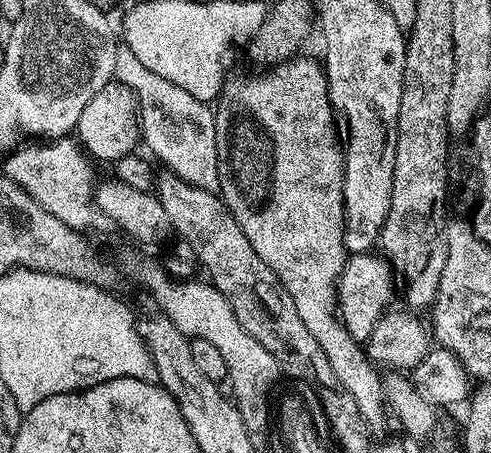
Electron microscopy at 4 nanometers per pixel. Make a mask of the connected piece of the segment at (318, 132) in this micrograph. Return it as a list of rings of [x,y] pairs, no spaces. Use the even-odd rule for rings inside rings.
[[[296,56],[290,61],[280,62],[278,66],[268,69],[265,73],[268,74],[264,78],[230,79],[228,77],[226,79],[225,85],[213,106],[216,124],[217,164],[220,172],[219,194],[223,203],[229,208],[229,212],[237,220],[237,224],[241,224],[241,232],[245,232],[249,244],[253,244],[253,252],[257,252],[257,256],[261,256],[261,260],[265,260],[265,264],[269,264],[273,276],[277,276],[277,280],[283,285],[285,292],[289,292],[290,298],[293,299],[293,305],[297,308],[297,316],[301,316],[301,324],[305,324],[305,328],[309,328],[310,334],[313,335],[313,340],[317,340],[317,344],[321,344],[321,352],[325,352],[329,365],[333,368],[333,376],[337,376],[337,380],[349,392],[349,396],[353,396],[353,400],[357,400],[357,408],[361,408],[361,416],[367,421],[368,427],[376,428],[375,426],[379,426],[383,422],[383,410],[385,414],[385,395],[381,374],[378,374],[380,371],[377,369],[376,363],[368,358],[366,349],[343,327],[343,320],[339,317],[337,309],[339,304],[339,277],[349,257],[349,251],[345,244],[347,217],[345,216],[345,192],[343,191],[345,146],[341,141],[340,127],[339,130],[335,127],[337,115],[335,107],[331,104],[324,67],[316,59],[315,63],[313,59],[303,57]]]

